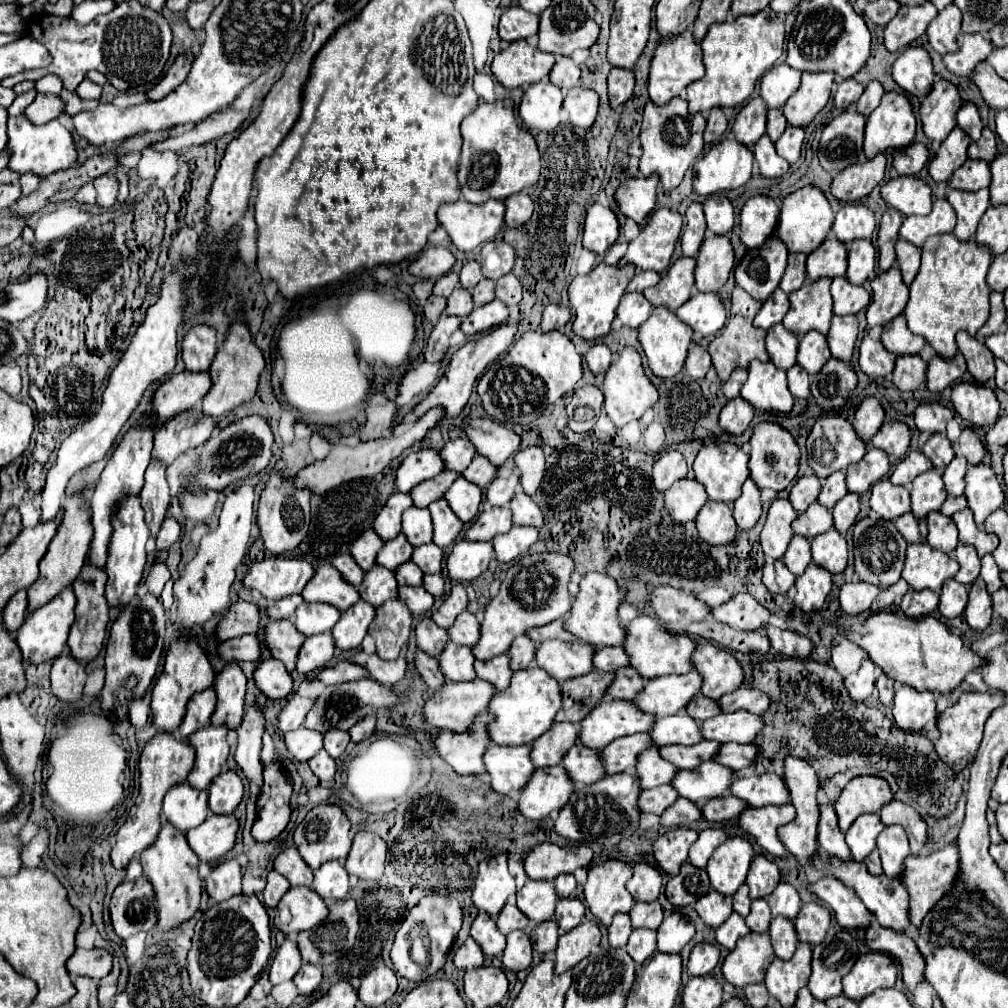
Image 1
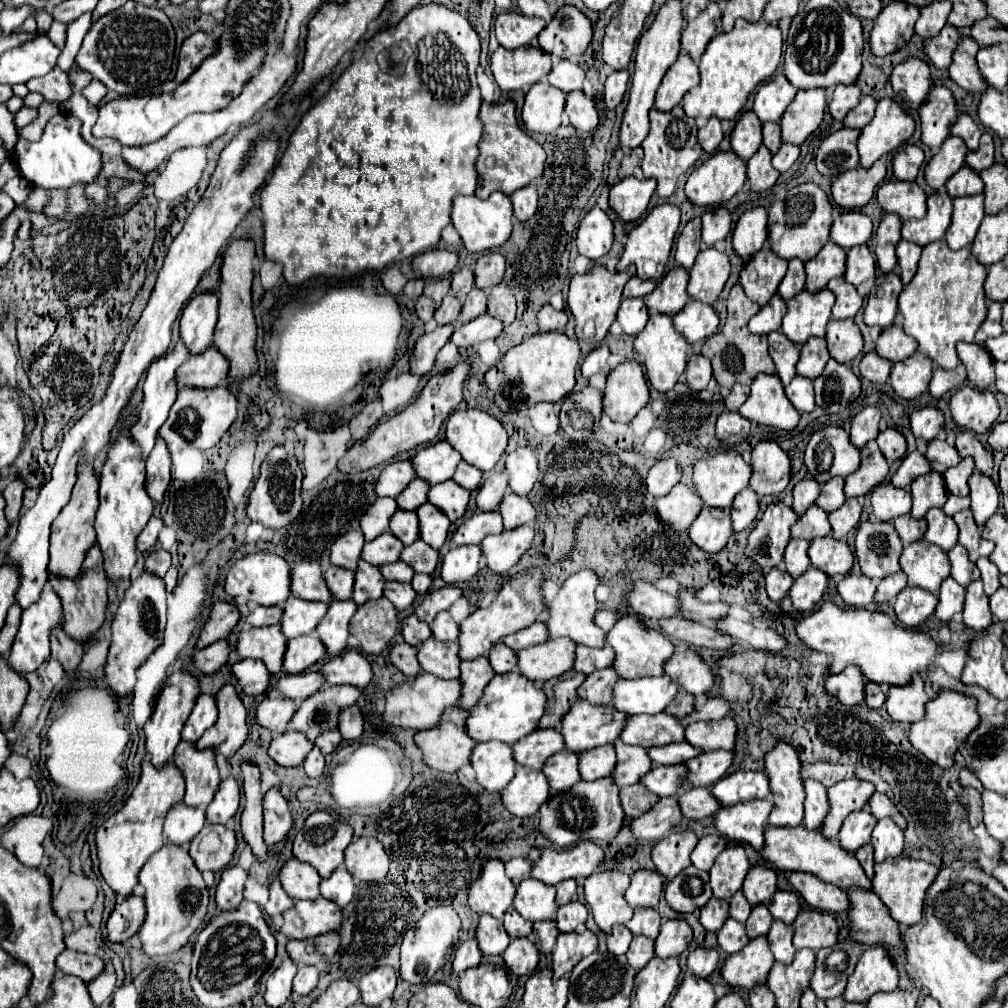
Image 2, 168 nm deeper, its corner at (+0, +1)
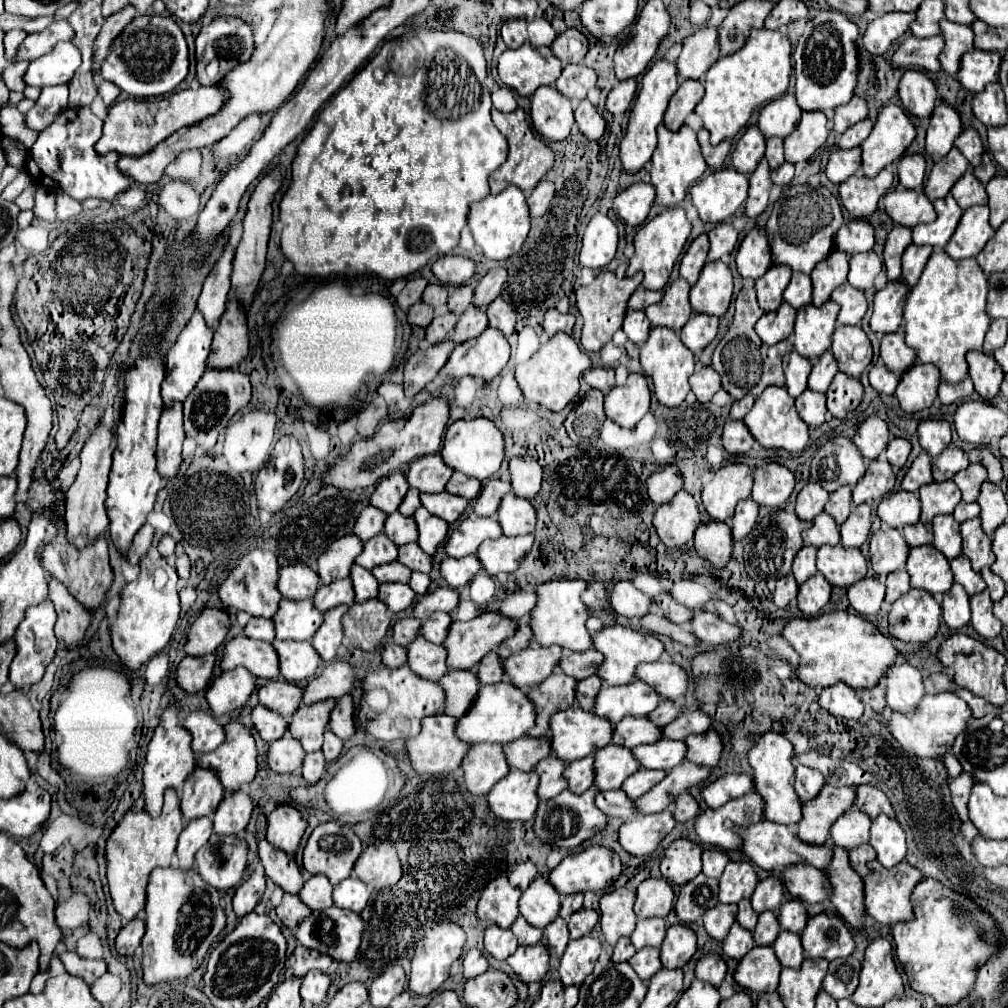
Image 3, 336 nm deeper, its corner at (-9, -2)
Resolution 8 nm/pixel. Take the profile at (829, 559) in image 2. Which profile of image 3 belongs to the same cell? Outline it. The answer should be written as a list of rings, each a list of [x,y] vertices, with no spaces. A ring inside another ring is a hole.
[[[825,545],[817,553],[817,569],[835,587],[849,587],[865,577],[867,561],[857,547],[845,549],[843,545]]]

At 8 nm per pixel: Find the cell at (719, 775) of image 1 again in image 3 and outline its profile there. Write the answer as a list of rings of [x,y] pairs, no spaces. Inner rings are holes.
[[[637,769],[637,773],[629,775],[625,785],[621,785],[621,789],[631,797],[631,799],[637,799],[641,797],[643,793],[647,793],[653,785],[657,785],[657,781],[661,781],[665,777],[665,771],[653,771],[653,769]]]

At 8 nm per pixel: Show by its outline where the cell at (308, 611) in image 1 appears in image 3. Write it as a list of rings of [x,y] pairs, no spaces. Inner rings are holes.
[[[281,599],[281,605],[273,615],[277,639],[309,641],[309,637],[313,637],[321,621],[323,615],[315,609],[311,599],[303,599],[303,601]]]

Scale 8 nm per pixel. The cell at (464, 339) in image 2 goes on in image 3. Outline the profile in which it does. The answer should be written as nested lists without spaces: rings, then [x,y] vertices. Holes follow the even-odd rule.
[[[485,329],[477,339],[455,345],[449,361],[441,373],[449,375],[453,381],[463,377],[479,377],[485,385],[501,373],[509,361],[509,343],[505,335],[497,329]]]

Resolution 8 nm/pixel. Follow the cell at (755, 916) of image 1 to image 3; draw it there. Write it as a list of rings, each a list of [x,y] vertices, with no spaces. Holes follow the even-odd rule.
[[[773,911],[761,913],[761,915],[759,915],[759,923],[757,923],[755,931],[753,931],[755,943],[769,947],[769,945],[773,945],[773,941],[777,939],[779,933],[781,933],[781,927],[779,927],[779,923],[777,923],[775,913],[773,913]]]

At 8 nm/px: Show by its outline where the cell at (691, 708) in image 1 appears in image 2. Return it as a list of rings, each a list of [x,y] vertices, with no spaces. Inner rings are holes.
[[[680,690],[676,700],[666,708],[666,712],[672,716],[678,716],[678,718],[684,718],[686,714],[692,714],[692,708],[696,708],[694,704],[696,704],[696,698],[692,694]]]

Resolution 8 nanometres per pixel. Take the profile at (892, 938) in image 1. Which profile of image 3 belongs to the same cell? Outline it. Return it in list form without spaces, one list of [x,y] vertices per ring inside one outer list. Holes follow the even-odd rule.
[[[833,845],[833,865],[827,869],[827,877],[833,889],[829,901],[835,905],[839,915],[847,919],[847,923],[861,927],[865,921],[863,883],[861,877],[849,867],[847,851],[839,845]]]

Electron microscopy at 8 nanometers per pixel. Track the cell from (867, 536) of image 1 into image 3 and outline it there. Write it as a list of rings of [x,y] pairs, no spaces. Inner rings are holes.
[[[879,529],[869,541],[869,559],[877,575],[889,575],[905,567],[909,545],[901,531]]]

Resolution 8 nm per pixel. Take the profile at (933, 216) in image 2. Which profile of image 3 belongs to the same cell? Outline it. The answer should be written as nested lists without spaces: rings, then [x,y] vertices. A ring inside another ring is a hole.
[[[951,195],[933,201],[933,207],[937,211],[937,219],[927,225],[917,225],[913,229],[913,243],[915,245],[933,245],[933,247],[945,247],[951,239],[963,211],[955,203]]]

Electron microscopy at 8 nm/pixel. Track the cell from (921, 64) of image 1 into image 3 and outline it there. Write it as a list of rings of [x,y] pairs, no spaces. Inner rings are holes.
[[[907,69],[899,83],[899,97],[907,113],[919,119],[927,119],[933,113],[937,101],[937,89],[935,83],[925,73]]]

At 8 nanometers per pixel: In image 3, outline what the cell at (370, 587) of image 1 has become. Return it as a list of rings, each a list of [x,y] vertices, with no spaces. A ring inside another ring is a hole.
[[[353,565],[349,577],[351,577],[351,581],[353,581],[355,601],[361,603],[361,601],[367,601],[367,599],[377,597],[379,583],[377,583],[377,579],[375,579],[367,569],[361,569],[359,565]]]

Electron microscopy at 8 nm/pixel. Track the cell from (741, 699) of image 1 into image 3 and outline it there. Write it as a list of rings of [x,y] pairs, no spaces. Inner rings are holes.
[[[687,711],[679,715],[675,721],[661,729],[667,739],[685,739],[691,733],[705,733],[711,727],[711,717],[701,711]]]

